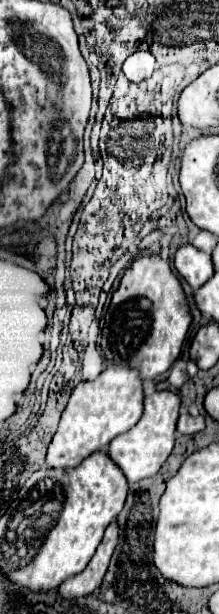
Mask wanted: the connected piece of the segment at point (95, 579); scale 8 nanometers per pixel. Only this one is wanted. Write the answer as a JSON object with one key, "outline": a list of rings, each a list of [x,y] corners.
{"outline":[[[114,520],[106,528],[106,534],[104,534],[96,554],[88,562],[88,566],[78,576],[72,576],[72,578],[62,582],[60,596],[72,598],[72,596],[94,594],[96,588],[102,584],[102,578],[108,570],[108,564],[110,564],[110,558],[112,558],[112,552],[116,548],[116,544],[118,544],[118,522]]]}

